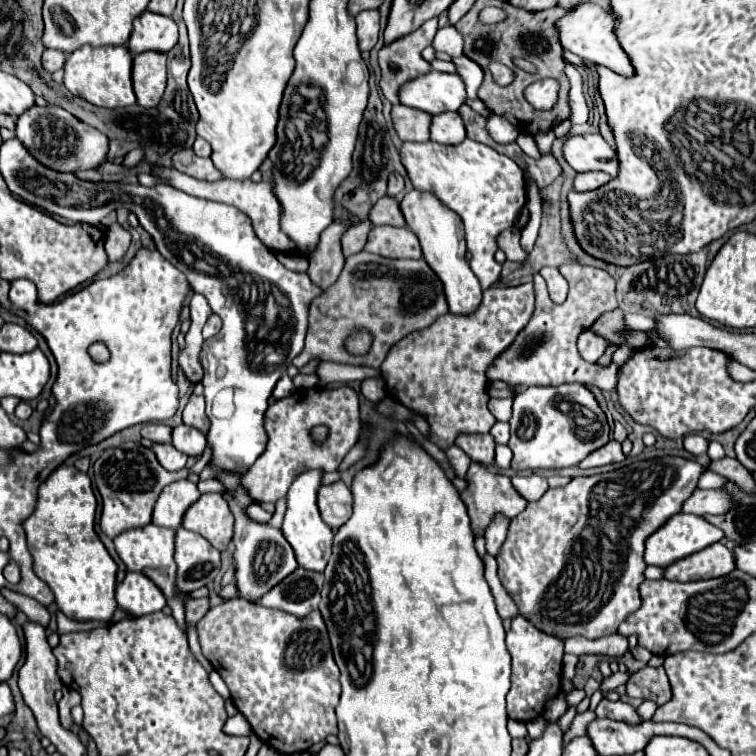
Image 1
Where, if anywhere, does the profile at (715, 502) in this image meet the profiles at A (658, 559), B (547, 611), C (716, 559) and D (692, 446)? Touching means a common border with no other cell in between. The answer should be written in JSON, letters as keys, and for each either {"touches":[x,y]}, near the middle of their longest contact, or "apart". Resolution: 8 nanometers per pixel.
{"A":{"touches":[693,514]},"B":{"touches":[686,499]},"C":"apart","D":"apart"}

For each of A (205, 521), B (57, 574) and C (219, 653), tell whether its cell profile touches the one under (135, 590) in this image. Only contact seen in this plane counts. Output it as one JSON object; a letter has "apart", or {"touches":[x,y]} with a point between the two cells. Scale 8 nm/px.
{"A":"apart","B":{"touches":[114,596]},"C":"apart"}

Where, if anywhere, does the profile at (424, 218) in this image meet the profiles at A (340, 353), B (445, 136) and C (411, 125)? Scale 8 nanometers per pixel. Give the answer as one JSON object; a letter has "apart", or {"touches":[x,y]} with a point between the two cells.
{"A":{"touches":[440,281]},"B":"apart","C":"apart"}

